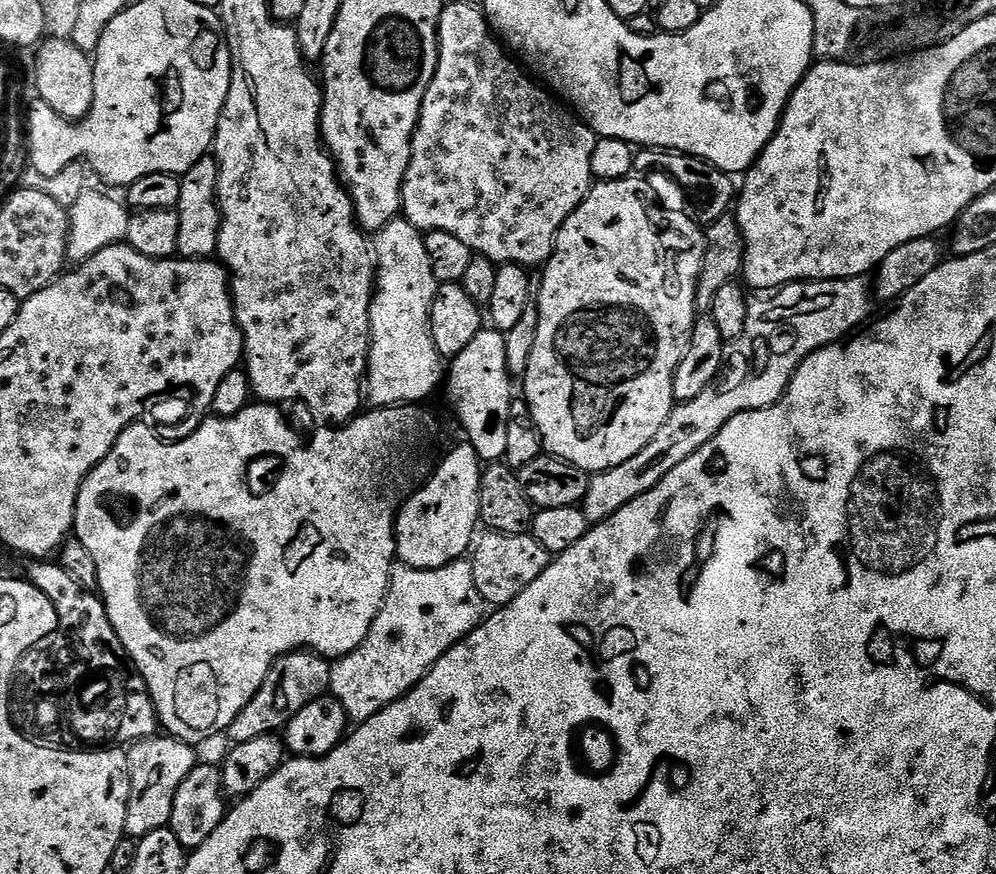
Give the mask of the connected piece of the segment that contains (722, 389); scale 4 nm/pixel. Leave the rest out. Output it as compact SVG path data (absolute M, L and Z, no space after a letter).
M857 278L786 284L767 298L753 299L748 305L746 330L731 345L715 387L702 390L698 398L677 403L662 430L658 430L652 441L638 450L630 462L597 472L589 479L588 493L582 505L589 522L609 520L626 506L626 502L634 502L634 498L646 494L646 490L654 490L674 466L682 466L690 454L706 446L730 418L777 404L807 356L827 344L843 341L861 327L859 324L868 316L868 296L870 300L869 281Z

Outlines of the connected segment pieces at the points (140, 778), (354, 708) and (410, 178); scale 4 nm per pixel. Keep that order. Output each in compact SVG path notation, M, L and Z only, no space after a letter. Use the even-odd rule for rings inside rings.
M157 734L147 740L137 740L127 749L130 802L126 806L124 831L129 837L139 838L171 825L174 794L178 794L178 786L186 782L198 763L198 757L192 748L195 747L187 740L177 740L171 734Z
M467 559L445 568L411 568L397 563L379 614L370 634L350 654L332 664L330 692L346 710L349 721L374 718L386 706L420 685L420 680L459 640L464 640L485 619L486 605L474 586Z
M449 3L445 7L440 16L440 61L434 78L430 82L430 90L426 90L426 98L422 102L420 117L412 135L410 166L406 170L406 178L402 186L403 219L410 221L422 234L429 232L454 234L454 238L458 238L460 241L466 242L466 246L470 246L473 254L490 258L498 266L502 264L525 266L547 264L556 245L556 235L562 230L566 218L570 218L570 214L574 214L574 210L578 210L578 206L587 198L588 191L592 188L594 177L590 170L590 158L594 158L594 146L598 137L575 111L565 107L547 87L541 86L539 83L536 85L535 82L537 83L509 55L505 45L494 35L483 11L477 5L475 8L472 4Z

